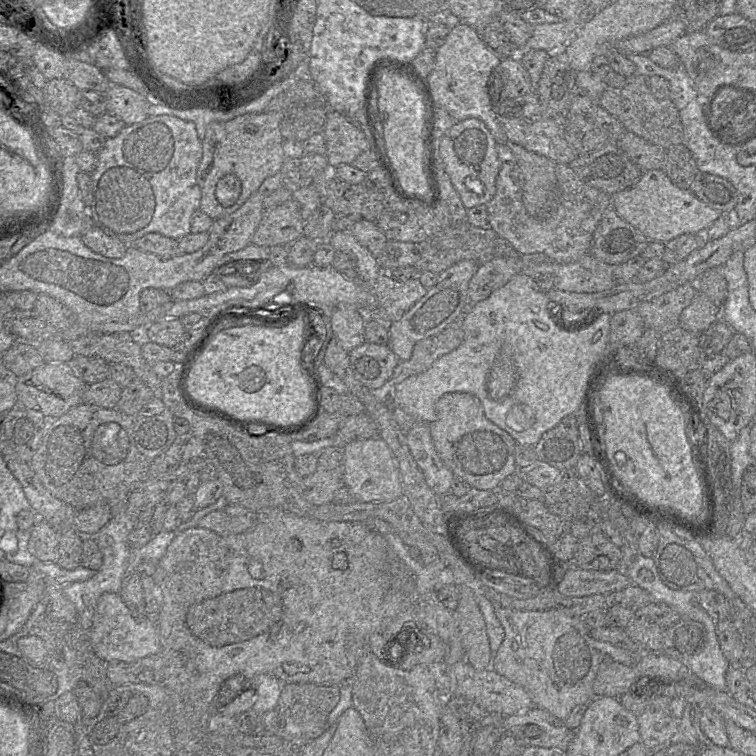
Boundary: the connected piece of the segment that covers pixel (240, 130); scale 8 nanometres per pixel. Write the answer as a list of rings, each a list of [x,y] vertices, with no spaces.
[[[263,111],[207,125],[196,179],[201,190],[199,209],[212,220],[235,212],[266,178],[280,171],[287,159],[280,131],[284,117],[285,111]]]

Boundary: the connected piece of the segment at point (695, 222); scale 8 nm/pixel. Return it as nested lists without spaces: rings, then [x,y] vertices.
[[[662,169],[646,171],[632,187],[611,196],[611,206],[650,242],[668,243],[686,234],[704,234],[721,213],[700,201],[690,190],[676,187]]]

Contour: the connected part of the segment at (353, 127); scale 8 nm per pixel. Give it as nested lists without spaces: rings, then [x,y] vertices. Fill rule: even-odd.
[[[331,110],[328,114],[323,134],[326,139],[326,157],[330,170],[335,170],[340,165],[351,165],[358,156],[369,149],[364,132],[345,114],[336,110]]]

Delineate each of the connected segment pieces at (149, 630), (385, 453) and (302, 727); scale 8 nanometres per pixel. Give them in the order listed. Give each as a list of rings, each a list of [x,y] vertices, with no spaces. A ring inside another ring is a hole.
[[[107,592],[99,597],[89,637],[96,655],[108,663],[134,662],[161,651],[154,619],[133,617],[119,593]]]
[[[379,436],[344,444],[342,465],[343,484],[354,494],[357,502],[386,502],[402,496],[400,473],[388,444]]]
[[[314,683],[286,684],[277,705],[279,729],[275,735],[288,744],[306,744],[320,737],[331,726],[328,718],[339,698],[339,686]]]

